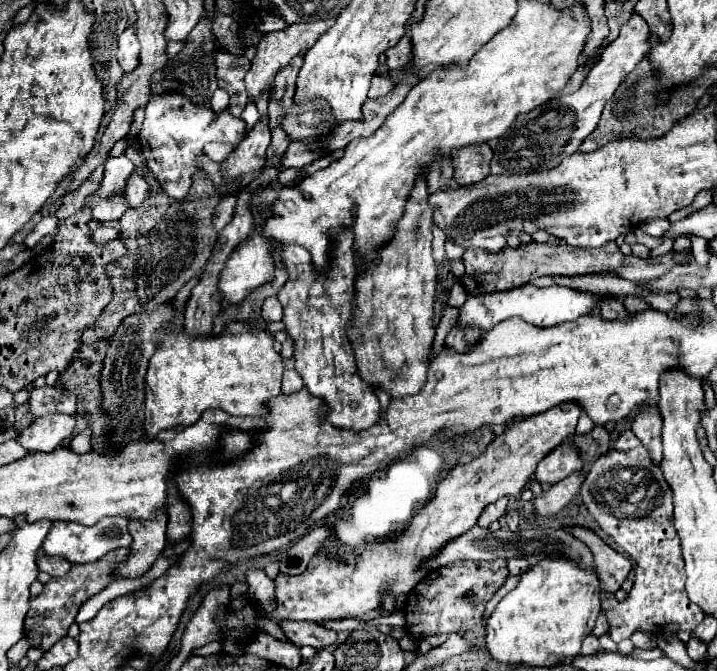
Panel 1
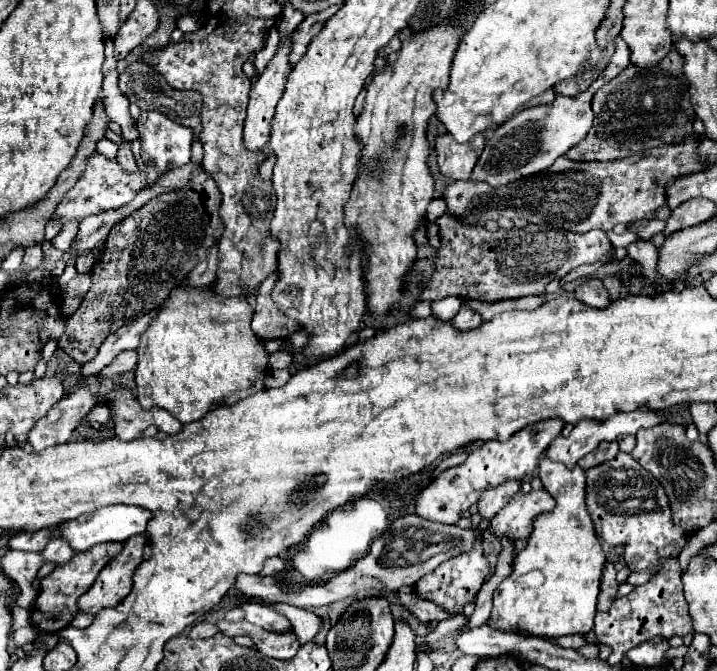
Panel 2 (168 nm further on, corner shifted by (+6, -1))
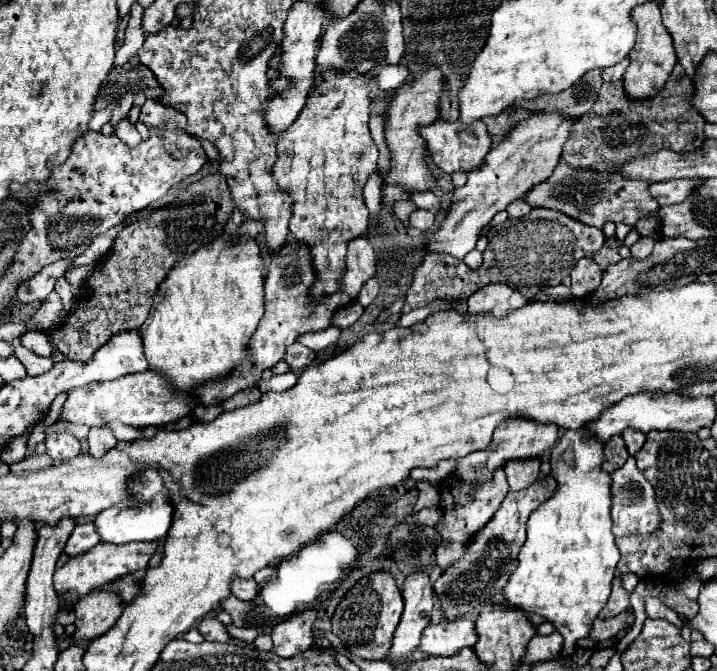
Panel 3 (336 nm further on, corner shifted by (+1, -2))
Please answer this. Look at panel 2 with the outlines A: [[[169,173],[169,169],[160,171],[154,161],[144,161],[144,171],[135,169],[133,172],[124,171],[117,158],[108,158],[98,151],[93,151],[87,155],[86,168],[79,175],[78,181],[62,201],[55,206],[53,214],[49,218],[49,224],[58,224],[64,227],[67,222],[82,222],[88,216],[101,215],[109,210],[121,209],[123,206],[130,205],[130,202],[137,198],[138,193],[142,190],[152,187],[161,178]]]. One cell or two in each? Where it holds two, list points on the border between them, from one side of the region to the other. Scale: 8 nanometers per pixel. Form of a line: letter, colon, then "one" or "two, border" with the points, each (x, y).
A: one

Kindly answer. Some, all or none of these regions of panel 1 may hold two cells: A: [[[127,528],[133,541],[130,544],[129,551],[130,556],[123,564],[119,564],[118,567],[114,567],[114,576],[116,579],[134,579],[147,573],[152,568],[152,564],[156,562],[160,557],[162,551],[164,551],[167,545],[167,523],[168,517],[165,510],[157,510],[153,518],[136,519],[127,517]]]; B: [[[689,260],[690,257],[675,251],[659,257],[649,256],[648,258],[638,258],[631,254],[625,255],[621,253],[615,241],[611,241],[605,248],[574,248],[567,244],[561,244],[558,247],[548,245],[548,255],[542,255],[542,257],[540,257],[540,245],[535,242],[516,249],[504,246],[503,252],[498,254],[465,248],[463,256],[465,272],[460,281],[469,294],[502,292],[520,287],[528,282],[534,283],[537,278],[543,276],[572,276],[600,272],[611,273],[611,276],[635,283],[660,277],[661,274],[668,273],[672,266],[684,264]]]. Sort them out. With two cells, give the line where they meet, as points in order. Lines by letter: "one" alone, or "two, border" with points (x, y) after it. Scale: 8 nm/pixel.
A: one
B: one

